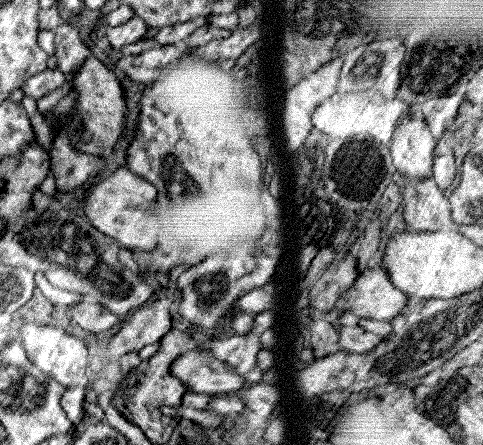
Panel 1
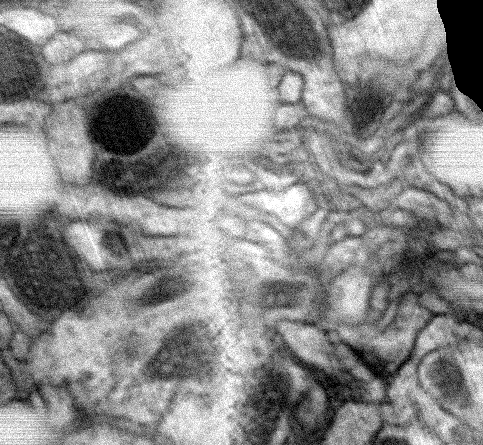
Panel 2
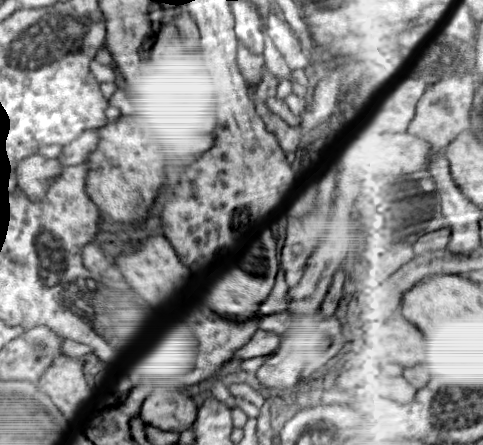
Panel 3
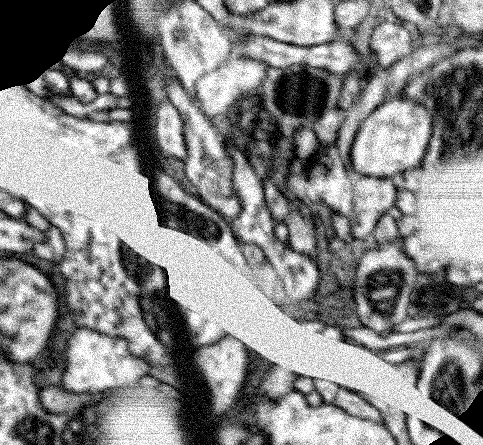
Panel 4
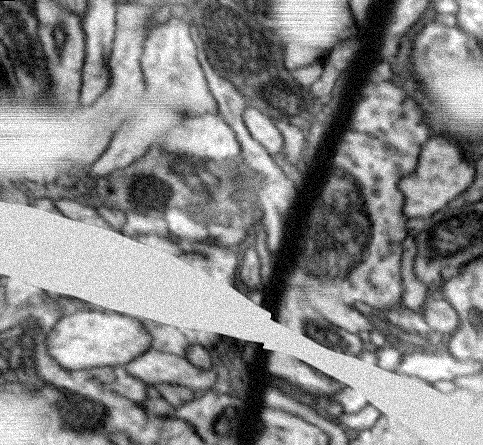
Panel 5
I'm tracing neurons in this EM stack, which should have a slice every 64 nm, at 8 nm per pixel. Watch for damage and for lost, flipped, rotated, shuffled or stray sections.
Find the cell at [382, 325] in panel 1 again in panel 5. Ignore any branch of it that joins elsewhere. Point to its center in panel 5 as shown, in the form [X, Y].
[129, 387]

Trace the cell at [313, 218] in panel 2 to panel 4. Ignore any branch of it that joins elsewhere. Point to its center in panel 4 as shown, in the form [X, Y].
[284, 374]

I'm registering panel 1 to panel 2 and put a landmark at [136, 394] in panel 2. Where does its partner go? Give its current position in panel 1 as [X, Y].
[148, 145]

